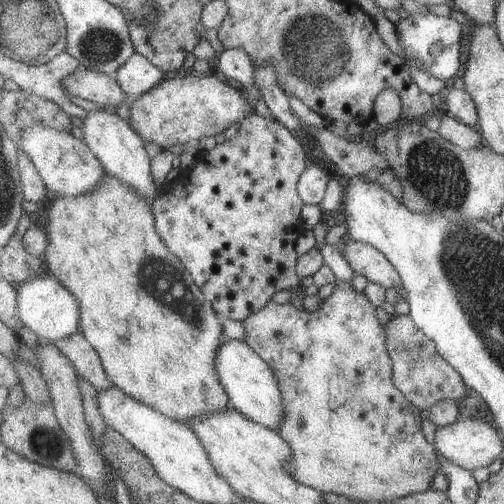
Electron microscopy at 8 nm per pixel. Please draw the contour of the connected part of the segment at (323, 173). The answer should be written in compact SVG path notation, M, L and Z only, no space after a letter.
M309 162L306 172L301 176L298 192L307 205L321 205L325 199L328 183L333 175L323 166Z

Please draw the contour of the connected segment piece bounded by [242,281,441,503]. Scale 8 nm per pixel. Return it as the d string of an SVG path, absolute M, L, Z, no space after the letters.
M337 281L335 286L331 296L324 300L322 308L316 312L305 312L305 310L299 312L291 303L271 303L242 322L246 329L245 341L274 369L286 402L287 417L277 431L294 450L294 458L287 466L288 471L299 483L307 487L318 489L321 493L344 495L359 503L396 502L407 496L429 491L433 487L435 476L441 471L440 458L436 448L431 445L423 433L422 423L424 421L421 420L420 409L412 404L395 385L394 361L391 359L387 345L388 332L379 321L378 308L371 304L371 300L365 294L358 292L352 283Z

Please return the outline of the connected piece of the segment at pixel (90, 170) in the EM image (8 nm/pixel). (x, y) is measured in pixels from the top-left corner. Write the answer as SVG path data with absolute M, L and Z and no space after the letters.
M37 125L22 130L19 148L29 154L53 196L79 197L92 194L107 174L102 161L91 151L85 140L79 140L71 132Z

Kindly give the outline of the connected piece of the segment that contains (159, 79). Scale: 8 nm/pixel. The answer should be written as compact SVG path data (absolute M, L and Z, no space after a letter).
M136 53L114 77L127 95L139 98L162 84L168 75L145 56Z

